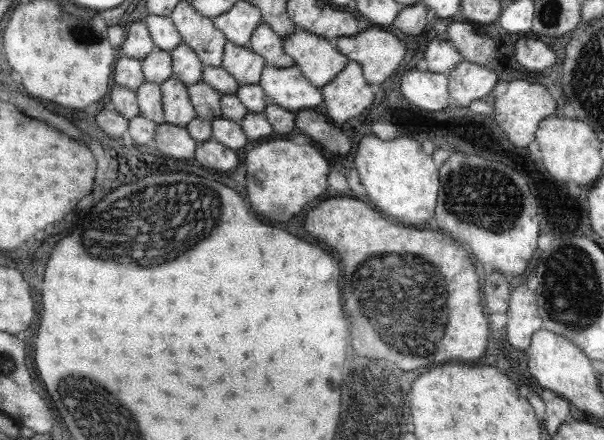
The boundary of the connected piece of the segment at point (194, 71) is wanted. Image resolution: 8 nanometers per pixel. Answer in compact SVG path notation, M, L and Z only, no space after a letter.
M181 42L173 51L170 51L170 54L173 76L186 86L195 85L195 83L202 81L204 65L189 45Z

